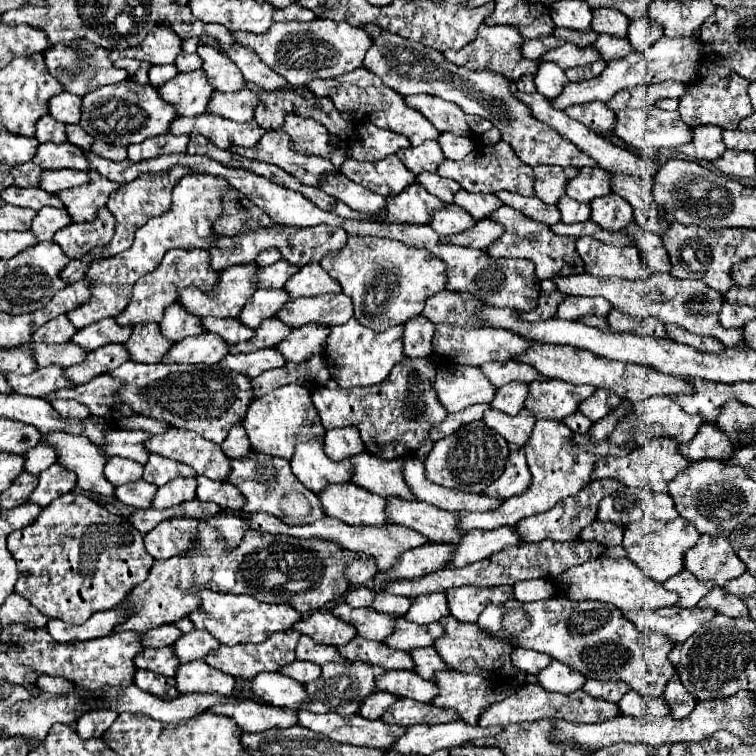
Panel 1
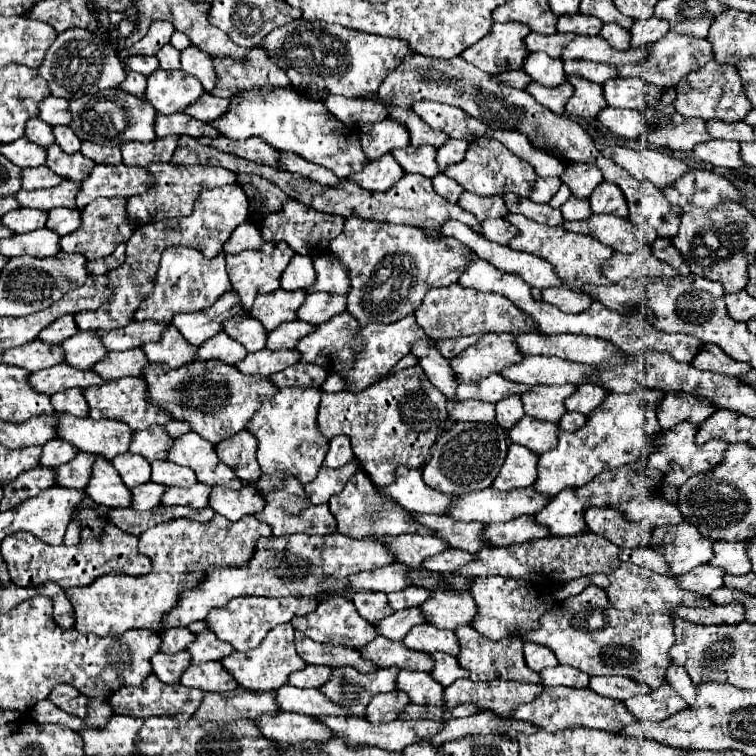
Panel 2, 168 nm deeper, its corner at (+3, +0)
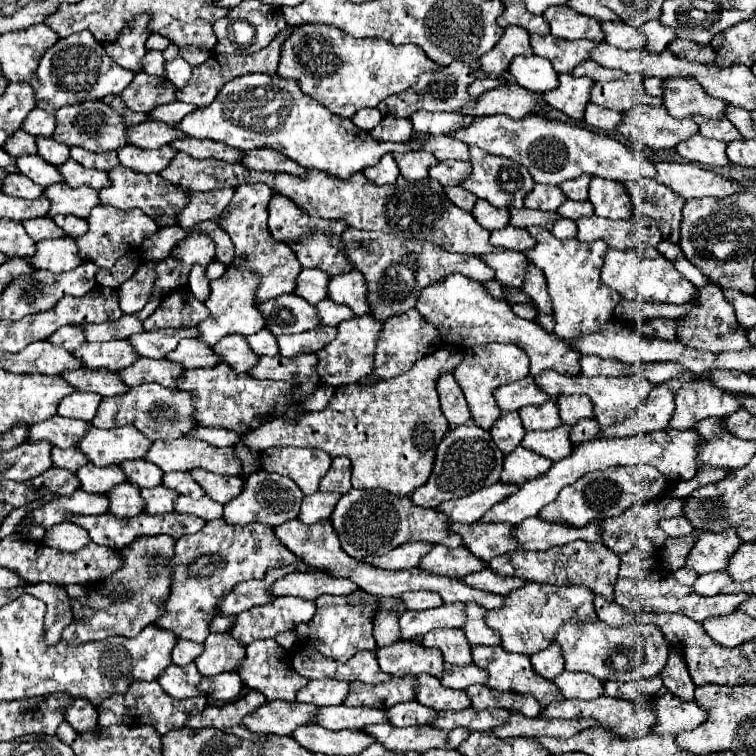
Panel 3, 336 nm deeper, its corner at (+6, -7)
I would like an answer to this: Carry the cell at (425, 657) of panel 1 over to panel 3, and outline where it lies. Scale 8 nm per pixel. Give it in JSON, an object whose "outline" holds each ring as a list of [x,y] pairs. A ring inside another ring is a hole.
{"outline":[[[446,664],[444,666],[444,676],[440,678],[440,684],[444,688],[452,688],[452,690],[464,690],[472,684],[486,684],[486,672],[482,668],[476,668],[474,664],[468,666],[452,666]]]}

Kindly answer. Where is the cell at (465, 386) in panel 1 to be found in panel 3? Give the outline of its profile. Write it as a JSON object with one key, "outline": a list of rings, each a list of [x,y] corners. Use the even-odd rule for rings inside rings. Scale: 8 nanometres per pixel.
{"outline":[[[526,376],[526,378],[514,380],[510,384],[498,386],[494,392],[494,398],[502,412],[512,412],[512,410],[520,410],[522,406],[528,406],[528,404],[544,404],[550,396],[536,390],[532,384],[532,376]]]}

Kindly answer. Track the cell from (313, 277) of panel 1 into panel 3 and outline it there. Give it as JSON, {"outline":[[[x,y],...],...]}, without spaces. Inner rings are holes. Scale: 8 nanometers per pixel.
{"outline":[[[356,270],[332,276],[328,282],[328,298],[336,304],[346,304],[356,316],[368,314],[368,304],[364,304],[364,276]]]}

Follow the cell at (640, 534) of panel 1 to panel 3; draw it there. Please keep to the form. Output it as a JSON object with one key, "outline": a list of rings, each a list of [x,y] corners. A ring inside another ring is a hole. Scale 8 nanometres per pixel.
{"outline":[[[726,530],[724,534],[702,532],[694,540],[694,544],[686,556],[686,566],[688,566],[688,570],[694,570],[696,574],[724,570],[728,556],[740,544],[742,544],[740,538],[732,530]]]}

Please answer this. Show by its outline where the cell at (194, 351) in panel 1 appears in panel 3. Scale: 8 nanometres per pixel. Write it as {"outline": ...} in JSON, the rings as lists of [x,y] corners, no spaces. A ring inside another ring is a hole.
{"outline":[[[226,336],[214,346],[214,352],[220,362],[228,364],[234,372],[248,372],[248,368],[252,368],[258,360],[258,356],[248,348],[244,336]]]}

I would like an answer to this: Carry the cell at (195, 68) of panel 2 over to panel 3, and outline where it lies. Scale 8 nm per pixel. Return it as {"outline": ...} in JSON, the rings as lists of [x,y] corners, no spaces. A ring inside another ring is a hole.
{"outline":[[[182,56],[166,62],[164,68],[166,68],[166,78],[168,78],[176,88],[180,88],[180,90],[182,90],[182,88],[188,84],[188,80],[192,78],[192,66],[188,66],[188,62],[186,62]]]}

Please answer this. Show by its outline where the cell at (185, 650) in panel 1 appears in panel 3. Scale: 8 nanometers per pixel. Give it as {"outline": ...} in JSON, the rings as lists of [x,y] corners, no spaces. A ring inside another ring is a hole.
{"outline":[[[210,634],[204,642],[204,652],[194,660],[202,676],[214,676],[220,672],[236,670],[240,660],[244,660],[244,646],[236,644],[232,636]]]}

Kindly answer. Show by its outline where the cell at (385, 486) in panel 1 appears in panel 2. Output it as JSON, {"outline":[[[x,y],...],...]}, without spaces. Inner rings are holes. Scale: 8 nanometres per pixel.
{"outline":[[[399,467],[397,469],[397,481],[393,485],[387,485],[387,487],[379,487],[383,495],[395,499],[401,507],[405,507],[407,511],[411,513],[435,513],[435,515],[447,515],[447,505],[451,505],[451,497],[455,495],[445,495],[445,493],[439,493],[431,487],[427,487],[421,479],[421,471],[417,469],[407,469],[407,467]]]}

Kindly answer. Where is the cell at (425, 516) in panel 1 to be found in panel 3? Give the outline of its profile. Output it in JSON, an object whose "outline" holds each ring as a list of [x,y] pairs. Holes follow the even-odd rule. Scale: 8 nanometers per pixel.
{"outline":[[[450,524],[450,532],[460,534],[464,546],[484,562],[518,548],[516,540],[508,536],[512,532],[508,524]]]}

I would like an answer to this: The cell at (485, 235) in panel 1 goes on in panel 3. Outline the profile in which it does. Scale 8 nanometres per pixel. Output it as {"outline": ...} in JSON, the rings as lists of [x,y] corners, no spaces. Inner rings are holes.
{"outline":[[[506,226],[502,230],[490,232],[490,244],[496,248],[504,248],[504,250],[524,252],[524,250],[532,248],[532,244],[536,244],[536,242],[532,240],[532,236],[526,230],[520,230],[516,226]]]}

